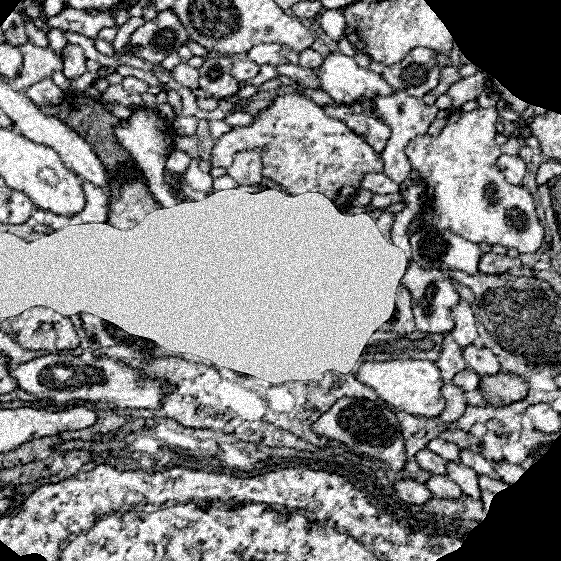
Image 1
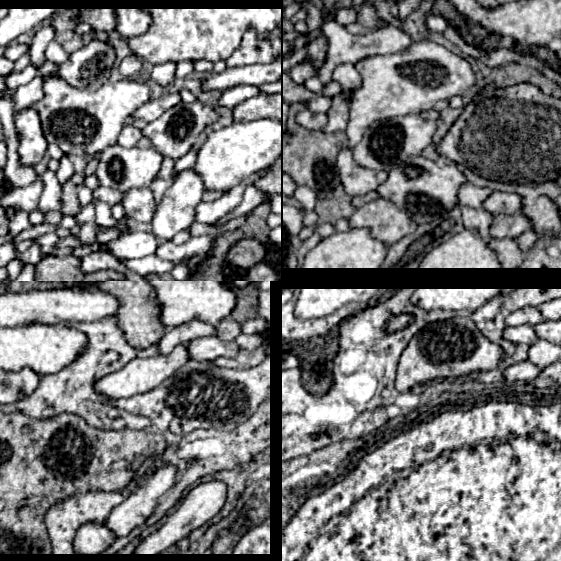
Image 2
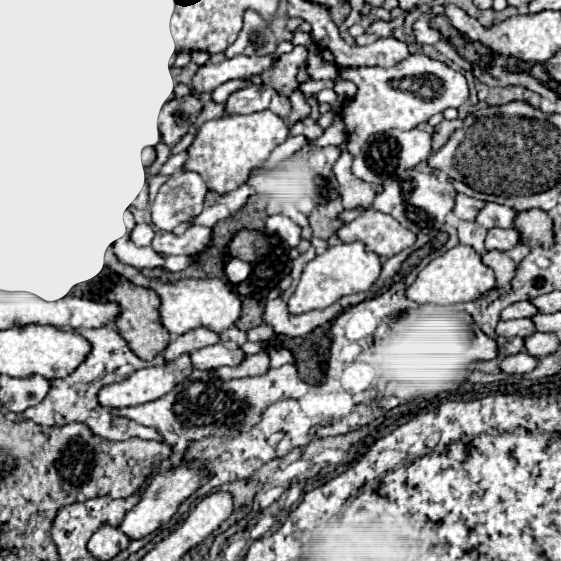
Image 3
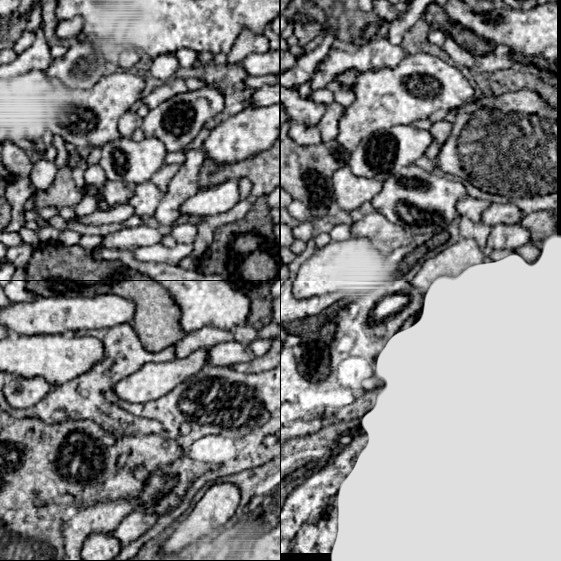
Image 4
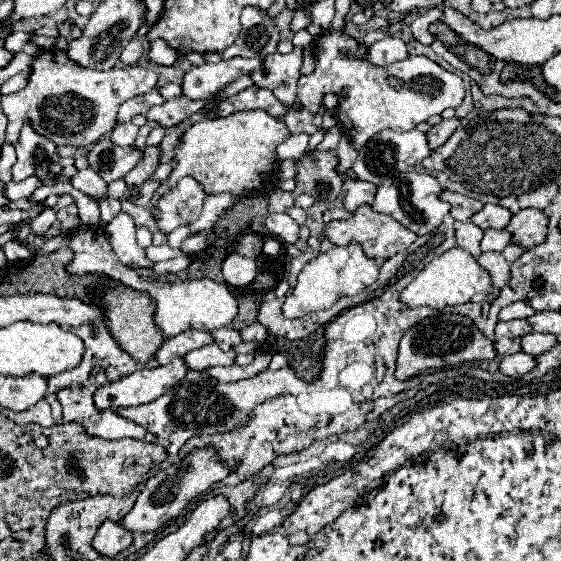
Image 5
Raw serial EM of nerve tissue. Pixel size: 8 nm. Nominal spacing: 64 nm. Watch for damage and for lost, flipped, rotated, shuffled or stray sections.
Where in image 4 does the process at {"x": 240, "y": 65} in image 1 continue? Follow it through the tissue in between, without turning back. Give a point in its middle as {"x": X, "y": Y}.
{"x": 130, "y": 122}

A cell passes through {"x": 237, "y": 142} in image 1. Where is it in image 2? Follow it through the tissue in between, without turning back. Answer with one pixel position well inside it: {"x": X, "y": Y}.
{"x": 244, "y": 148}

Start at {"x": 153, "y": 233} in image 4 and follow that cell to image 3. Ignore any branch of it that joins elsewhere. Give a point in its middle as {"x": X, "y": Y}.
{"x": 142, "y": 235}

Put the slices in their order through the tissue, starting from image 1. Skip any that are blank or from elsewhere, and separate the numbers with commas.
1, 5, 3, 2, 4

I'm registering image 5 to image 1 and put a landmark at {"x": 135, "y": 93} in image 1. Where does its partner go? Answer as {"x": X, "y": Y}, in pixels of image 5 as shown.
{"x": 50, "y": 224}

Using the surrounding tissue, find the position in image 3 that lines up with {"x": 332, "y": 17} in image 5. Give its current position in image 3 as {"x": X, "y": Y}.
{"x": 332, "y": 17}

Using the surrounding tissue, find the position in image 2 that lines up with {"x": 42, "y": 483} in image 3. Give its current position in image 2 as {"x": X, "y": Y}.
{"x": 31, "y": 475}

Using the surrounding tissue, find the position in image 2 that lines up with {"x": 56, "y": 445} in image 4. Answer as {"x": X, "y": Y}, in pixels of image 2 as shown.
{"x": 46, "y": 439}

